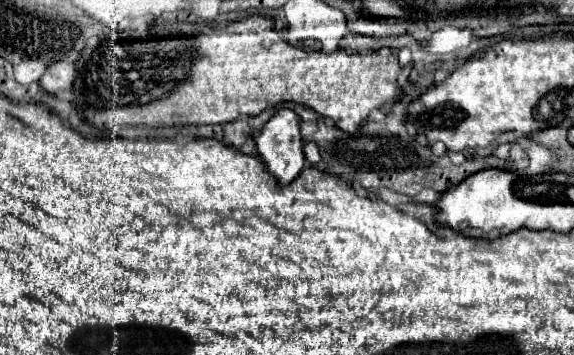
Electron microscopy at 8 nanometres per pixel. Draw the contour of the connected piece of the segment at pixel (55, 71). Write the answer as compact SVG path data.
M56 61L48 67L48 71L42 75L40 85L48 93L58 93L58 91L72 91L74 81L76 81L76 67L70 61Z

